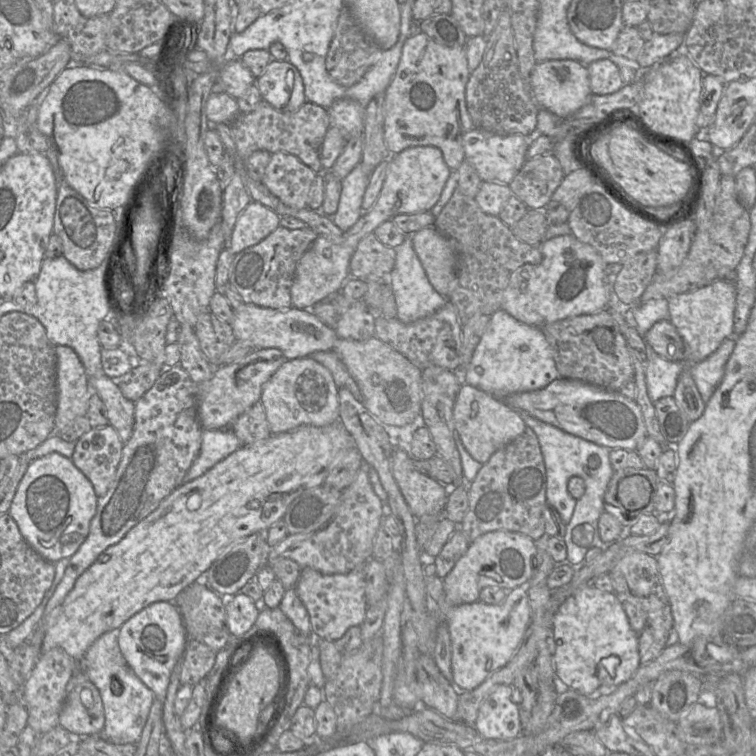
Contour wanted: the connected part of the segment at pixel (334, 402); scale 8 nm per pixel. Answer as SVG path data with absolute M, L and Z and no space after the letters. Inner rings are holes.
M311 357L286 360L263 385L261 402L275 435L304 425L324 427L339 421L338 387L331 372Z

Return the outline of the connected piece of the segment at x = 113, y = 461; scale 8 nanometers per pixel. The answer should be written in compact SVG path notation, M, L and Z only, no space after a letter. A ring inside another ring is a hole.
M110 424L91 428L76 441L71 460L90 480L98 497L107 492L115 477L123 446Z

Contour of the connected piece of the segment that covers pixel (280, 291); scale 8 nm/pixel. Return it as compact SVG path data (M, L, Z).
M279 225L258 244L235 255L230 268L229 284L241 295L244 303L278 310L291 308L291 286L298 261L317 236L310 227L289 229Z

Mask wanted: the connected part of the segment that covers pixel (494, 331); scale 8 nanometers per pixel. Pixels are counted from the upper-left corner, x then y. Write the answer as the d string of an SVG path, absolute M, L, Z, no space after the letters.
M502 309L491 315L469 365L463 369L463 384L479 388L497 399L543 389L559 377L552 348L542 330L514 319Z

